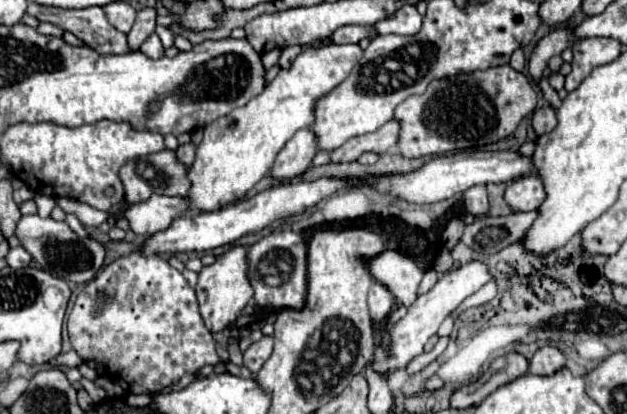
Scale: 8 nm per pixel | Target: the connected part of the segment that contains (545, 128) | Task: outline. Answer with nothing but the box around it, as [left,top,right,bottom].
[533,106,557,136]

